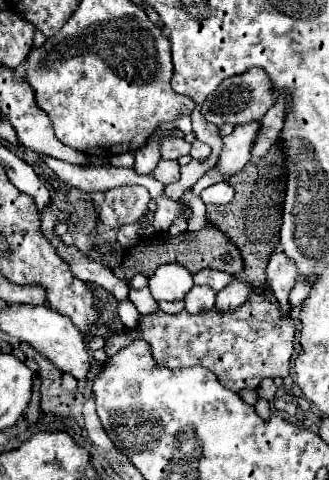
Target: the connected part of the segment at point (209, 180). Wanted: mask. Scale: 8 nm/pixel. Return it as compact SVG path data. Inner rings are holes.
M209 168L205 174L203 174L203 178L195 184L195 188L193 188L193 192L195 194L201 194L201 190L203 188L207 188L207 186L213 186L215 182L221 182L223 178L221 178L221 174L215 170L215 168Z

